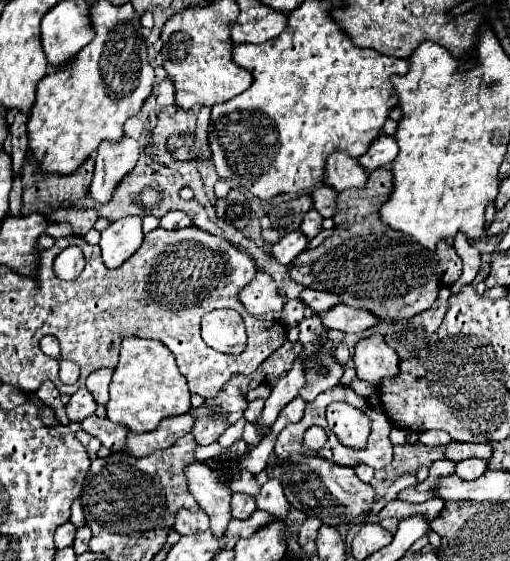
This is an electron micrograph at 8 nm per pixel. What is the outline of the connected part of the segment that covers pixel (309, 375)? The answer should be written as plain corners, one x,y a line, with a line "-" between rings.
326,349
312,355
306,361
306,387
300,391
300,397
304,401
314,401
316,395
320,395
326,389
332,389
340,383
344,369
334,359
334,355

